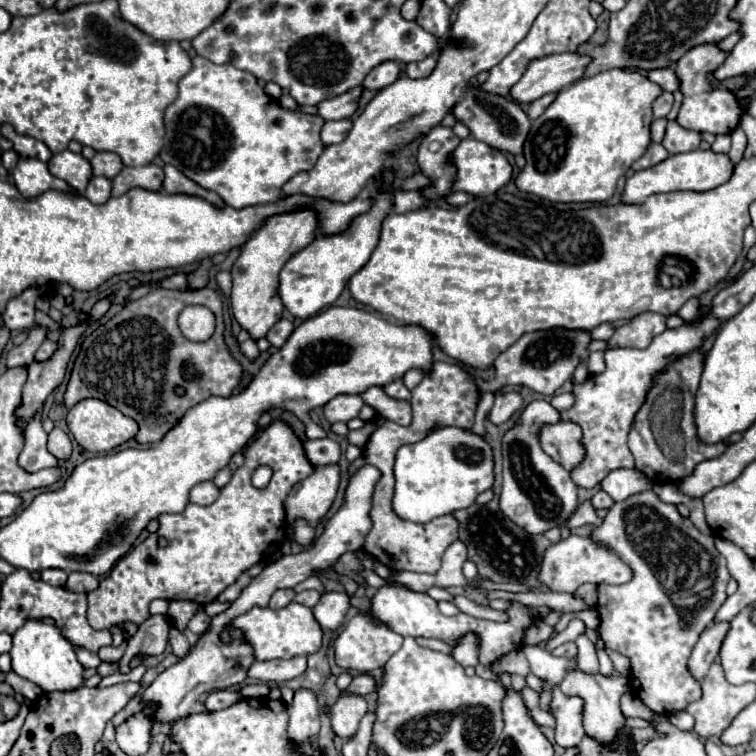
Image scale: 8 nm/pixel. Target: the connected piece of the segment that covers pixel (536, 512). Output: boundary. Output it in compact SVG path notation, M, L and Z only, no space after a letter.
M532 401L522 409L516 425L502 437L504 485L500 509L508 519L532 535L544 533L550 527L562 527L578 507L578 487L568 477L568 471L540 449L540 429L544 429L544 425L554 425L556 421L560 421L558 409L548 401Z

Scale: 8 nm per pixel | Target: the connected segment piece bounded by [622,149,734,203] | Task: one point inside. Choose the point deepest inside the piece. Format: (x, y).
(698, 170)

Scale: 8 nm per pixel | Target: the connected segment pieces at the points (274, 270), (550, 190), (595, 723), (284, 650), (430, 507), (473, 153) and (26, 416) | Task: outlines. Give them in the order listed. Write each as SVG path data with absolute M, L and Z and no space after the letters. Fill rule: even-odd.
M300 209L300 213L278 213L276 217L268 217L268 221L264 221L264 225L260 225L260 229L256 229L256 233L252 233L252 237L248 237L248 241L244 243L244 249L230 271L234 281L230 303L236 321L250 333L252 339L266 337L268 329L282 317L284 305L276 301L276 281L280 281L280 269L286 265L292 253L300 251L314 239L316 239L316 213L312 213L312 209Z
M608 69L608 71L602 71L602 73L596 73L592 77L586 77L586 79L580 79L578 83L572 83L568 89L562 89L556 99L550 103L550 107L538 117L532 121L532 129L530 129L530 135L524 143L524 157L526 157L526 167L522 169L522 173L516 177L516 185L520 191L526 191L526 193L532 193L536 197L542 197L542 199L548 199L548 201L556 201L556 203L604 203L608 201L614 191L616 191L616 181L618 177L622 177L630 165L640 159L650 143L652 143L652 135L650 135L650 123L652 123L652 101L656 101L656 97L662 93L660 85L652 85L652 81L648 81L648 77L640 75L638 71L632 71L632 69Z
M574 669L572 673L568 673L564 677L564 681L560 683L560 689L566 695L580 695L586 705L584 705L584 729L590 737L602 741L602 743L610 743L616 739L616 735L624 729L624 715L620 711L620 697L622 693L630 691L630 681L628 677L620 677L620 675L602 675L602 673L594 673L588 675L580 669Z
M290 603L284 609L262 609L254 607L248 613L236 617L232 621L234 627L242 629L244 639L252 643L254 647L254 657L258 661L270 661L270 659L292 659L298 655L312 655L322 647L322 635L324 631L320 629L320 623L316 621L312 609L300 603Z
M442 427L432 431L428 437L424 437L418 443L404 445L396 453L396 465L394 465L394 477L396 477L396 489L394 489L394 511L408 521L414 523L428 523L436 517L450 515L456 509L466 509L476 501L476 495L490 489L494 485L494 455L488 441L470 429L460 427ZM480 451L482 459L476 463L472 455Z
M468 137L454 151L458 179L454 191L466 191L474 197L492 195L512 179L512 165L502 151Z
M104 297L104 299L100 299L100 301L90 309L88 319L84 319L84 321L80 321L80 323L72 325L72 327L60 327L58 349L54 351L54 355L52 355L50 359L46 359L46 361L32 361L32 365L28 365L28 381L26 381L24 389L22 389L22 401L20 401L20 405L16 407L16 423L20 425L20 429L26 429L28 421L30 421L30 419L32 419L32 417L34 417L34 415L44 407L44 403L46 403L48 395L50 395L50 393L52 393L52 391L62 383L64 373L66 373L66 365L68 365L68 361L70 361L70 357L72 357L72 351L74 351L76 343L80 341L82 333L88 329L88 325L90 325L90 323L94 323L94 321L102 319L102 317L108 313L110 305L112 305L112 297Z

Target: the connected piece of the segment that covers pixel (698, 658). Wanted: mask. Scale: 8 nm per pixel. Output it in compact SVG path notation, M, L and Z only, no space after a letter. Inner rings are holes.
M714 621L710 627L706 627L700 641L696 643L692 657L688 661L688 667L698 681L704 679L704 675L708 673L708 667L716 661L720 653L720 645L728 633L728 625L730 625L728 621Z

